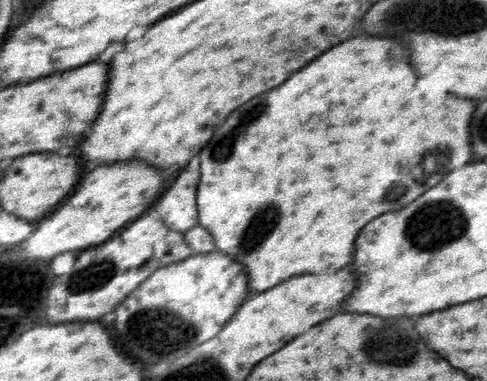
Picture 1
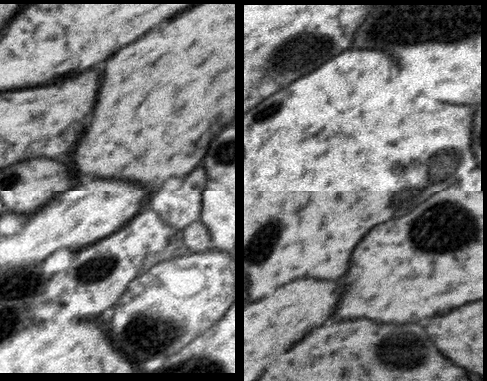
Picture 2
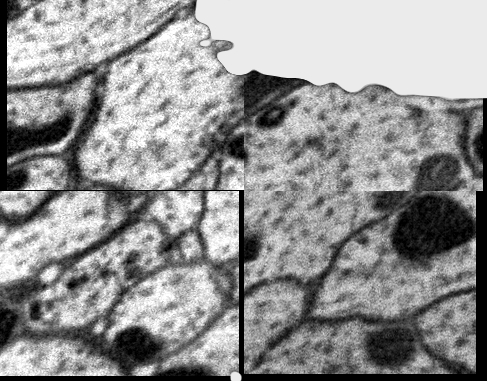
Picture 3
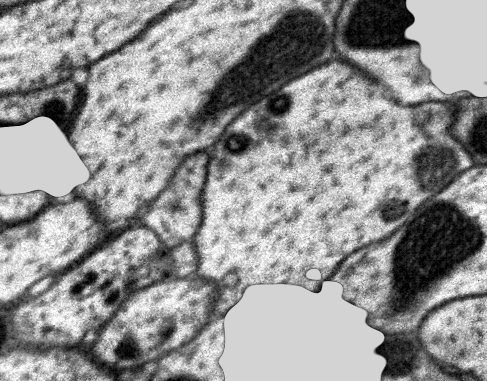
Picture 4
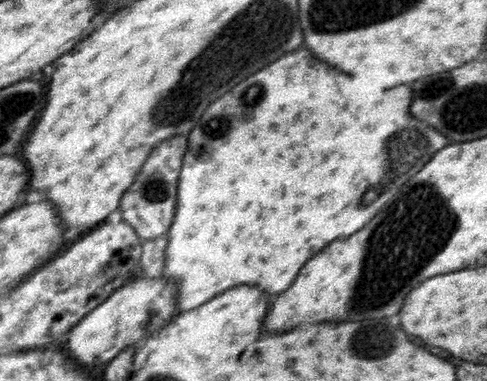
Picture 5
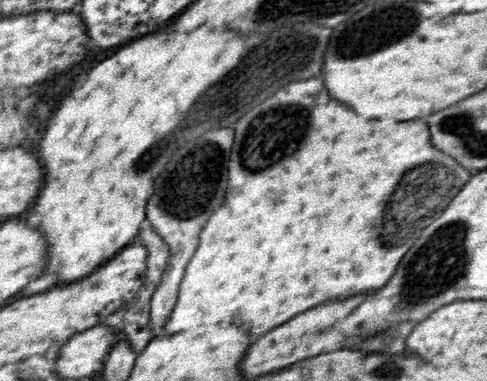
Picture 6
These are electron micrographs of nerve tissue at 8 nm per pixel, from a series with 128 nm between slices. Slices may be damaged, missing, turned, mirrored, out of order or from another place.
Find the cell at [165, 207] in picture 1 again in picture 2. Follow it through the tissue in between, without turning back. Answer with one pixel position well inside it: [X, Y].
[179, 202]

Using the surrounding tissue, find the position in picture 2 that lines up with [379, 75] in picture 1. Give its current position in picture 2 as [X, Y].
[390, 80]

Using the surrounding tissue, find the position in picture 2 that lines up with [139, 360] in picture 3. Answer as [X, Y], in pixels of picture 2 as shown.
[135, 356]

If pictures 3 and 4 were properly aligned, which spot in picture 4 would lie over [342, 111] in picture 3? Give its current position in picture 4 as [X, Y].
[346, 100]

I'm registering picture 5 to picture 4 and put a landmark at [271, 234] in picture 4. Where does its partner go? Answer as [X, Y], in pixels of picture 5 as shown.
[253, 220]

